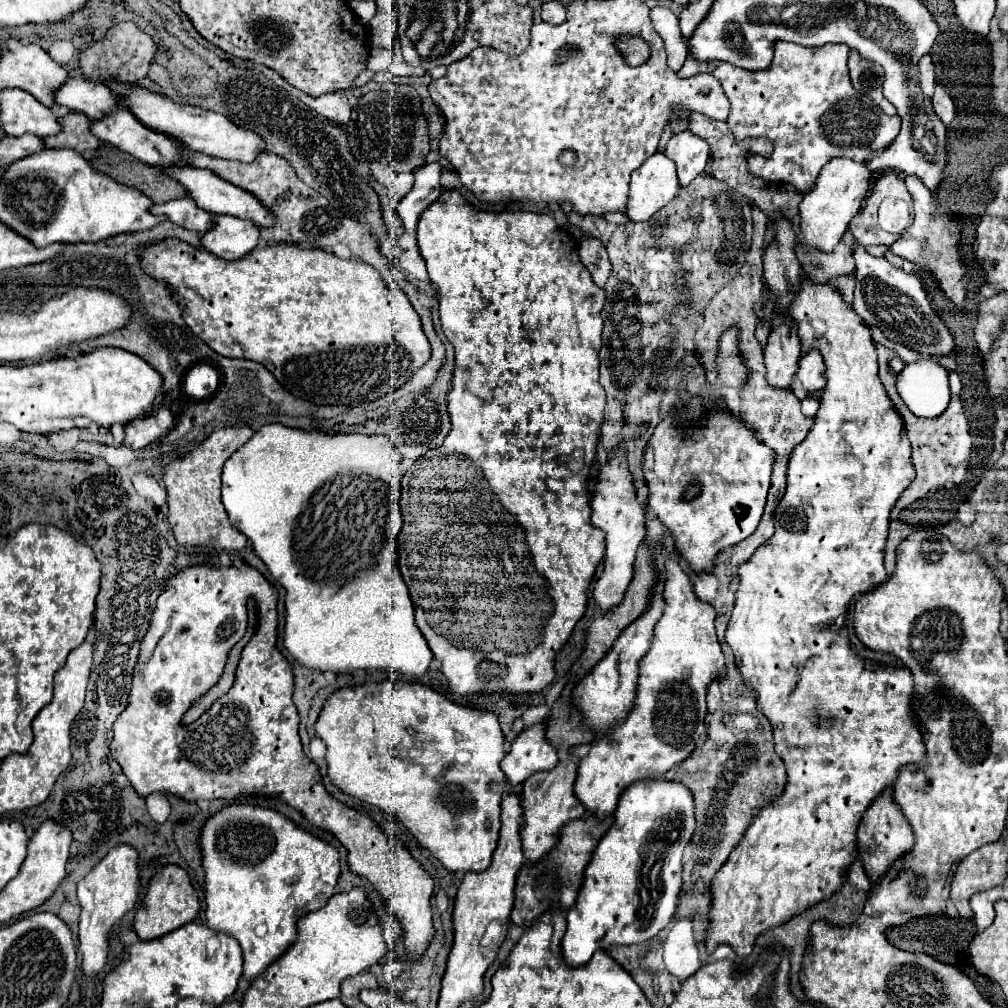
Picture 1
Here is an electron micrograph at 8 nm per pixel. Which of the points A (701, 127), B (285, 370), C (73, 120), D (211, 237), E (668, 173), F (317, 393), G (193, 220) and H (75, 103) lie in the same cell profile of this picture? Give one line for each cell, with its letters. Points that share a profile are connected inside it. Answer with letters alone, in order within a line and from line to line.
A
B F
C
D
E
G
H

